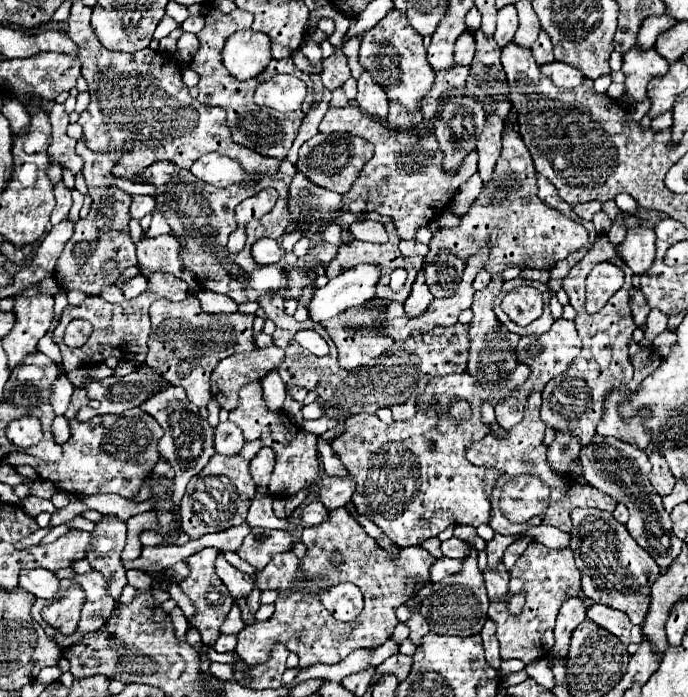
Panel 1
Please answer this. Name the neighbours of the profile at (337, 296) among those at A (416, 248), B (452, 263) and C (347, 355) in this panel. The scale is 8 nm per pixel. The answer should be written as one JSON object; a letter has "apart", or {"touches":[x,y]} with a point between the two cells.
{"A":"apart","B":"apart","C":{"touches":[342,312]}}

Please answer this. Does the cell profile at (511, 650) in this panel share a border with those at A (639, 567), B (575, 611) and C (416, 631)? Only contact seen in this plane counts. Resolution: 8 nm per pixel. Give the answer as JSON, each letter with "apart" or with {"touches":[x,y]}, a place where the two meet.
{"A":{"touches":[577,569]},"B":{"touches":[557,617]},"C":"apart"}

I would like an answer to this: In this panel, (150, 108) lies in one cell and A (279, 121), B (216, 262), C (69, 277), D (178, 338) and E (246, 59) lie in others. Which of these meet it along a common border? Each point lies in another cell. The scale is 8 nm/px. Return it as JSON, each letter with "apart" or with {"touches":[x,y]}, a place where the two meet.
{"A":{"touches":[230,131]},"B":{"touches":[154,162]},"C":{"touches":[109,152]},"D":"apart","E":"apart"}

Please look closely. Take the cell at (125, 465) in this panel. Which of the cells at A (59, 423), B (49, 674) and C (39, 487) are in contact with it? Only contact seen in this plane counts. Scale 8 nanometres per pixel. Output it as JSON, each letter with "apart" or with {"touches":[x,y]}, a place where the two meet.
{"A":{"touches":[70,428]},"B":"apart","C":{"touches":[50,481]}}

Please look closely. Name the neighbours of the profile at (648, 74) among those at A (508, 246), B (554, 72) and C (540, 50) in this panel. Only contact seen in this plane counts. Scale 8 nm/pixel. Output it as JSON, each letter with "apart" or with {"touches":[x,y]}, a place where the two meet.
{"A":"apart","B":"apart","C":"apart"}

